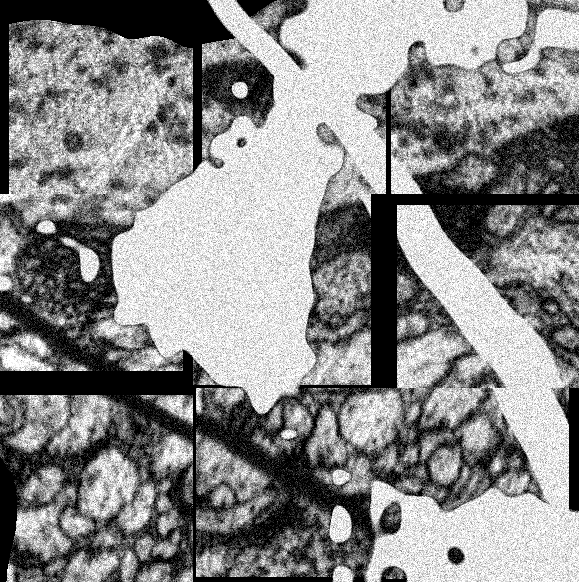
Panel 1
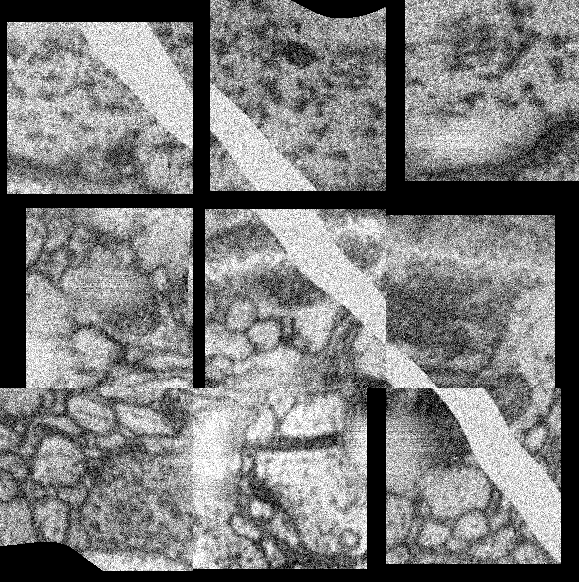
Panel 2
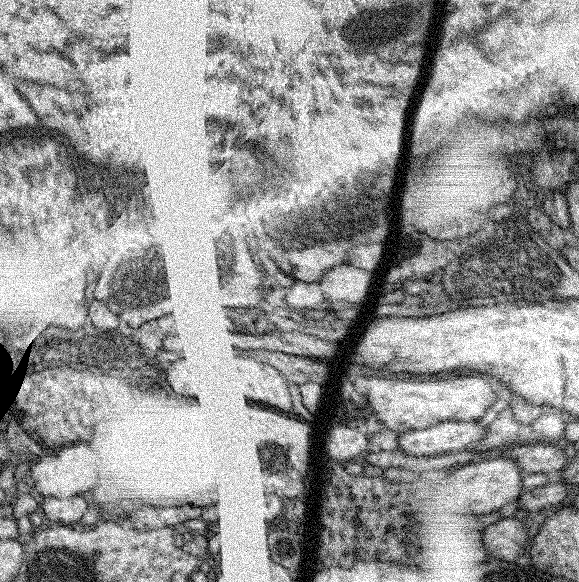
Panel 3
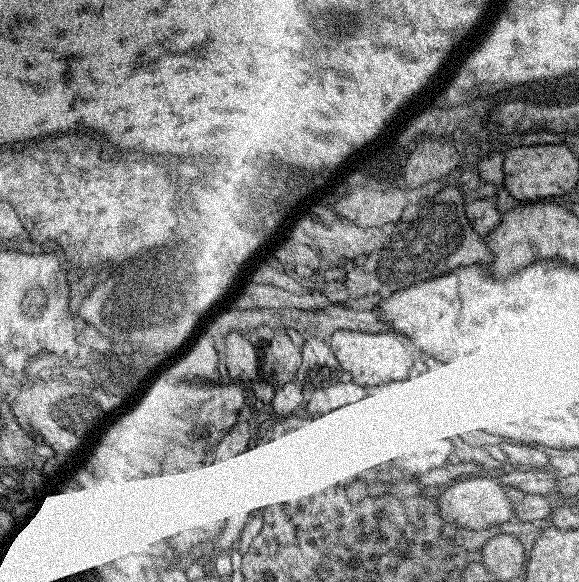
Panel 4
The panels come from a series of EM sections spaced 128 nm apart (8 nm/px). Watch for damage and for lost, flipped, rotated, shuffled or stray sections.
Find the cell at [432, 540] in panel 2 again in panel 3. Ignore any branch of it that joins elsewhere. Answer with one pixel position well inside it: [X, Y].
[92, 518]

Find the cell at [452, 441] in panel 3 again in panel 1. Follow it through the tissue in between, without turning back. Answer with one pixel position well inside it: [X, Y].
[446, 466]

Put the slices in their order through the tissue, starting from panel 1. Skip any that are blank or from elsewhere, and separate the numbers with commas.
1, 2, 4, 3

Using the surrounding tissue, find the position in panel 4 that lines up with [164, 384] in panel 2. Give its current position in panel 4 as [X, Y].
[367, 331]

